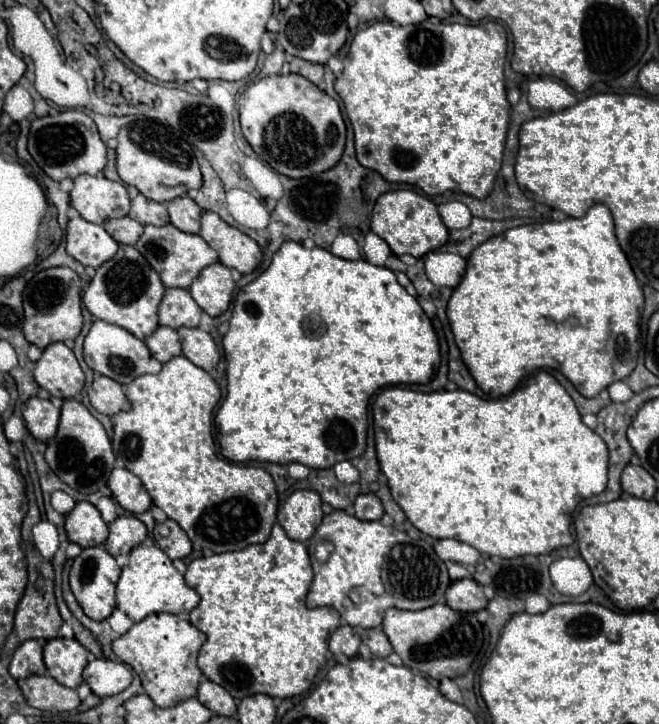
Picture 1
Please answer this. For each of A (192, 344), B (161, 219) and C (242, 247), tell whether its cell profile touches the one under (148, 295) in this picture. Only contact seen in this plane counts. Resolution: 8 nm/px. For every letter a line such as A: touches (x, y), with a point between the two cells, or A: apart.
A: apart
B: apart
C: apart

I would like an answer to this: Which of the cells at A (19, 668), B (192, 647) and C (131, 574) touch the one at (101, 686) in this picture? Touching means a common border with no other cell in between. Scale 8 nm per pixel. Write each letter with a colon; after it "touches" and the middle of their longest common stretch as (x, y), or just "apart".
A: apart
B: touches (125, 663)
C: apart

